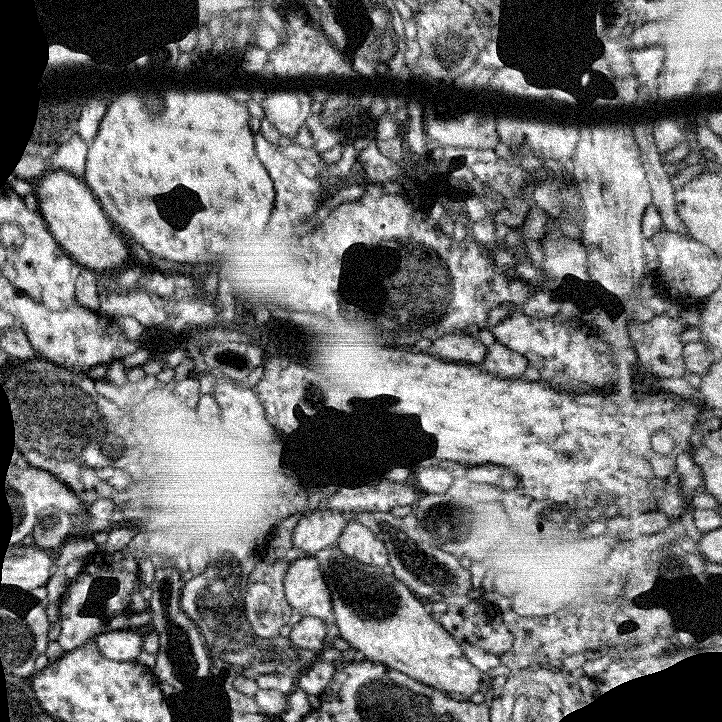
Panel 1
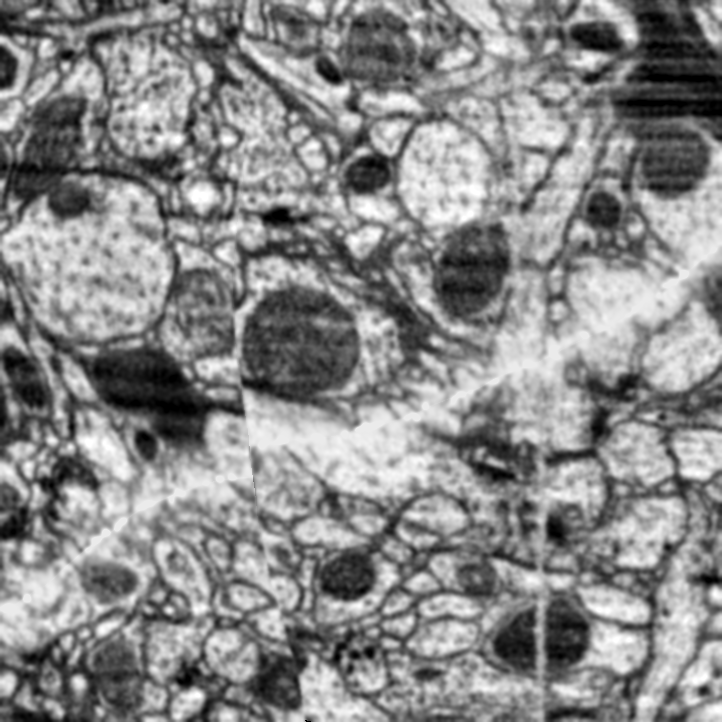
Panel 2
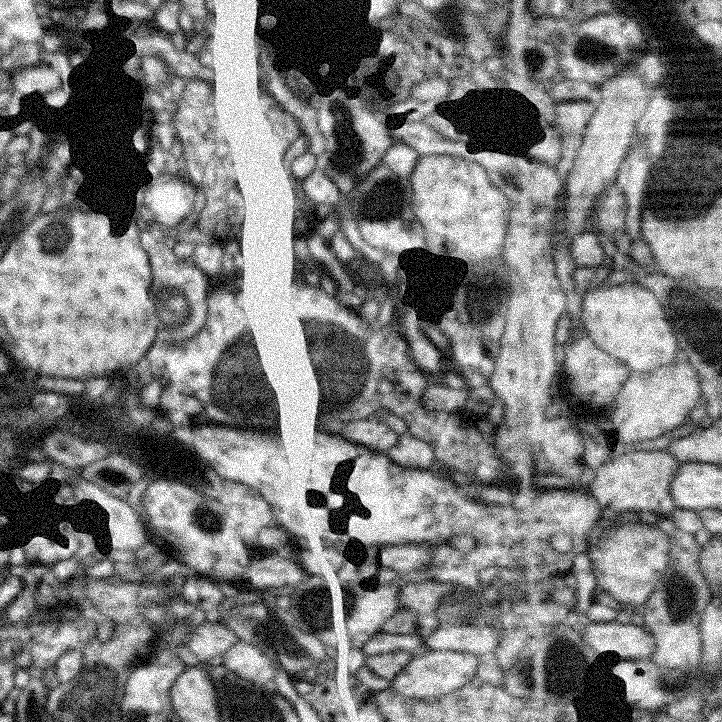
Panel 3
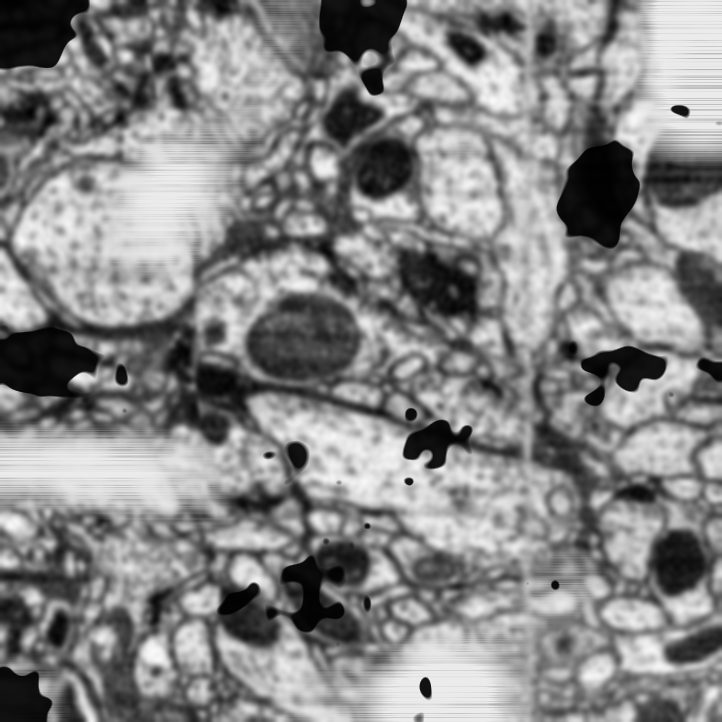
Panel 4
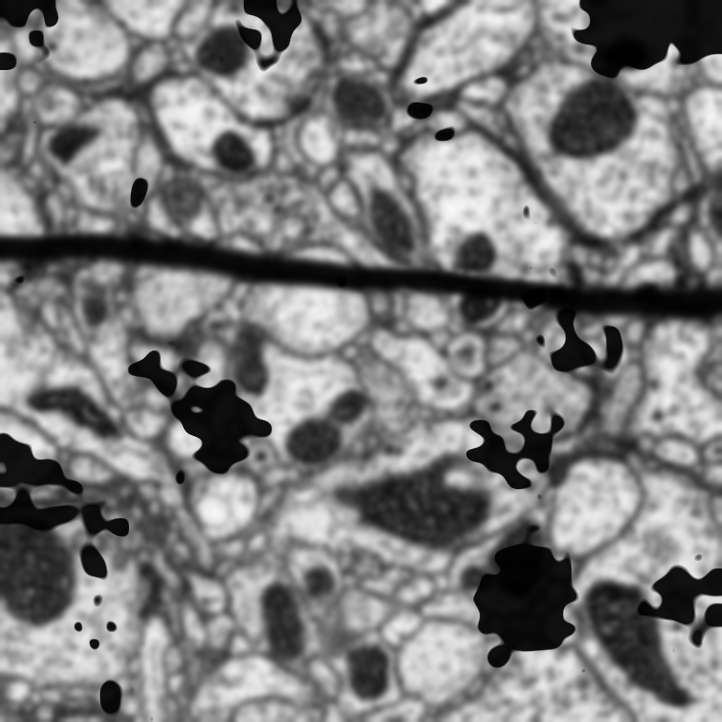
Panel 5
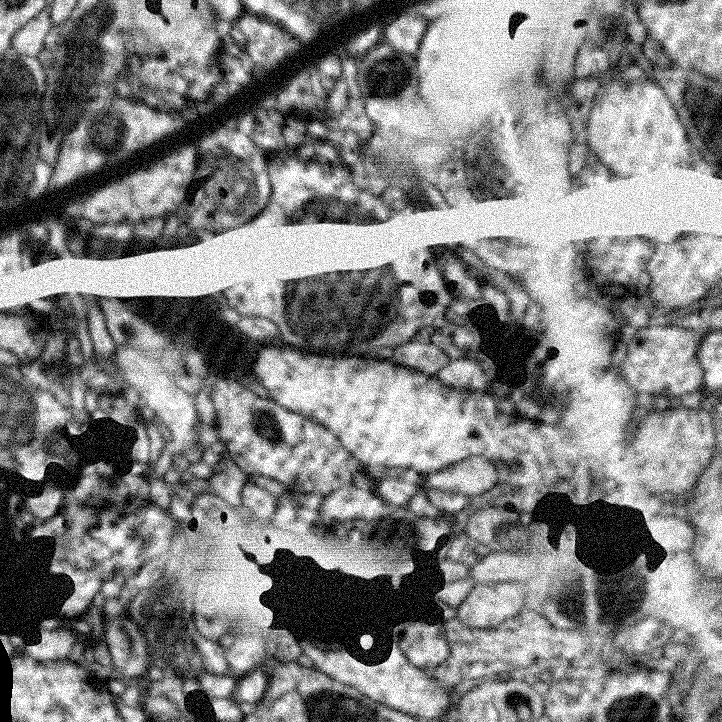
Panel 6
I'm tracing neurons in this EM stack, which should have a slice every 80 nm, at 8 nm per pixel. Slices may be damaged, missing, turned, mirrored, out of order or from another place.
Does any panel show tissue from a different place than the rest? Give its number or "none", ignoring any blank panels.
5

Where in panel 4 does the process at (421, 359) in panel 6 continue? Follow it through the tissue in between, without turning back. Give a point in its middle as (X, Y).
(364, 395)

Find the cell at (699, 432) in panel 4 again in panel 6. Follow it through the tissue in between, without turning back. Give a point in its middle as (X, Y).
(669, 359)

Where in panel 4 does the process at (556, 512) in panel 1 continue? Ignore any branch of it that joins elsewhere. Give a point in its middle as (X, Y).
(421, 567)

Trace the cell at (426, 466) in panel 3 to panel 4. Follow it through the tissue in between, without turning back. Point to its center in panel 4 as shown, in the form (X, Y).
(398, 405)

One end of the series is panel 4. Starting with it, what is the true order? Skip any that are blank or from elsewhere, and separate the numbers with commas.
4, 1, 3, 6, 2

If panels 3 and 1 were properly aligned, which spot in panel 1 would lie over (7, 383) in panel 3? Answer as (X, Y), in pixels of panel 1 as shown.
(125, 271)

